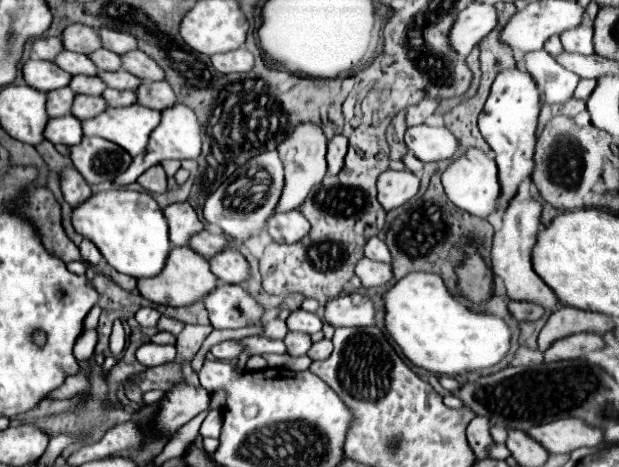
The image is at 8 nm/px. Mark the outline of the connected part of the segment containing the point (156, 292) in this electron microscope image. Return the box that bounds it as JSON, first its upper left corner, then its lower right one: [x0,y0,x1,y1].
[138,246,218,306]

